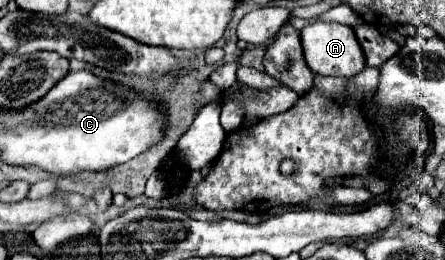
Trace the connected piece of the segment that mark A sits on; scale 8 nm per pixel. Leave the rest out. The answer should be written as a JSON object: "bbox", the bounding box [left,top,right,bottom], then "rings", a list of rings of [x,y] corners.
{"bbox":[302,22,366,76],"rings":[[[314,22],[302,30],[302,46],[306,64],[314,74],[322,76],[356,76],[360,70],[364,70],[366,60],[362,46],[358,44],[358,38],[350,26],[336,24],[336,22]]]}

